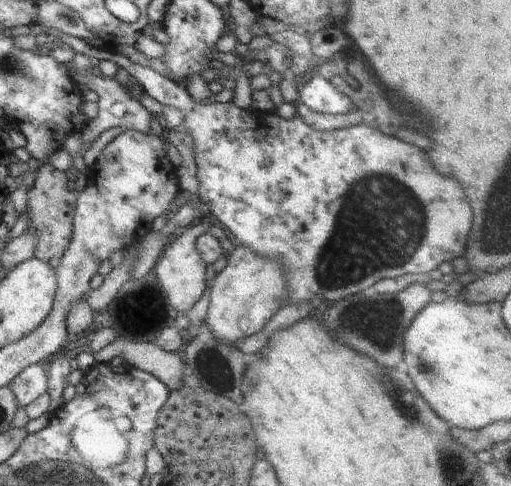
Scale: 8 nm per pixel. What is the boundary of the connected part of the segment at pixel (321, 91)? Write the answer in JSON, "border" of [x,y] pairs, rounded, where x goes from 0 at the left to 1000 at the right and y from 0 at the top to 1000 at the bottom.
{"border":[[[626,152],[585,183],[583,206],[607,224],[636,235],[671,235],[687,218],[687,208]]]}

